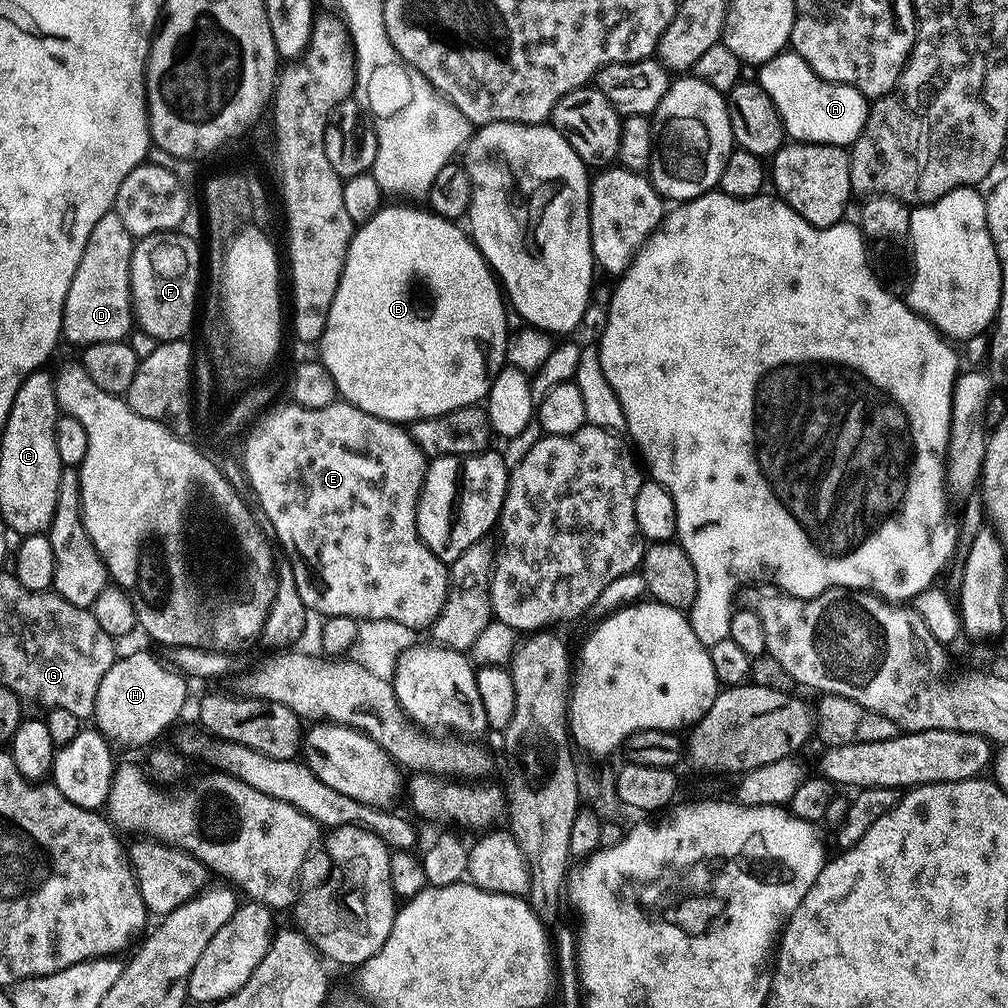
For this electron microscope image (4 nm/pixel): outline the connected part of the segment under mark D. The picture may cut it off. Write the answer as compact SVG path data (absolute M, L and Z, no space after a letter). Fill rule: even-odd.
M116 211L102 214L102 218L94 222L94 230L90 230L90 238L86 238L86 250L82 250L82 262L78 262L78 270L74 270L70 290L64 299L62 336L65 341L87 346L98 342L124 340L133 331L132 284L129 283L128 274L133 247L134 237L130 234L130 230L126 230L122 218L118 218Z

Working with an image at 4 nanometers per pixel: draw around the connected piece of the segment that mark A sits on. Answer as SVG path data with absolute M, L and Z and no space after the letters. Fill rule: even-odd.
M779 52L772 60L759 65L758 83L774 102L784 123L784 131L793 141L810 144L838 144L851 146L860 137L868 121L869 101L849 84L835 84L824 80L798 53Z

